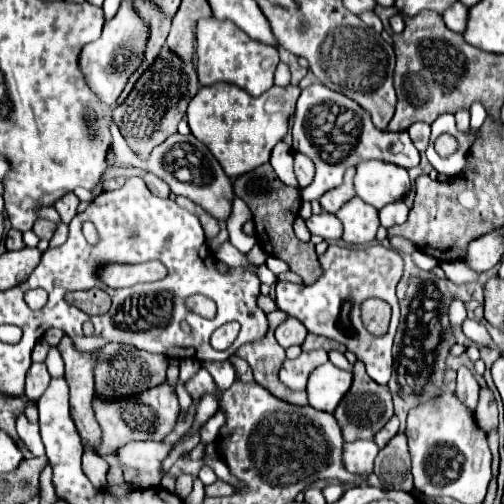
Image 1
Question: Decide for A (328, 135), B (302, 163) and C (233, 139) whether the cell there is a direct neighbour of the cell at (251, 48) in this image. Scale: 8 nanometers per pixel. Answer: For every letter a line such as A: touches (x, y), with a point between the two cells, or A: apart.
A: apart
B: apart
C: touches (239, 87)

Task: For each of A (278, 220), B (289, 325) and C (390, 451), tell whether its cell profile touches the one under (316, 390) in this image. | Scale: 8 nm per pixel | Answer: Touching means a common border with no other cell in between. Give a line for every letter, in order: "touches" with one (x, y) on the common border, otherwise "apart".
A: apart
B: apart
C: apart

